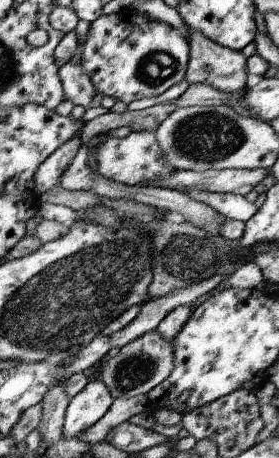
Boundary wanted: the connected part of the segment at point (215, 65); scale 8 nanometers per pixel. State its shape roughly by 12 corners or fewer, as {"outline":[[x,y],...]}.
{"outline":[[187,27],[185,79],[223,92],[246,87],[246,60]]}

